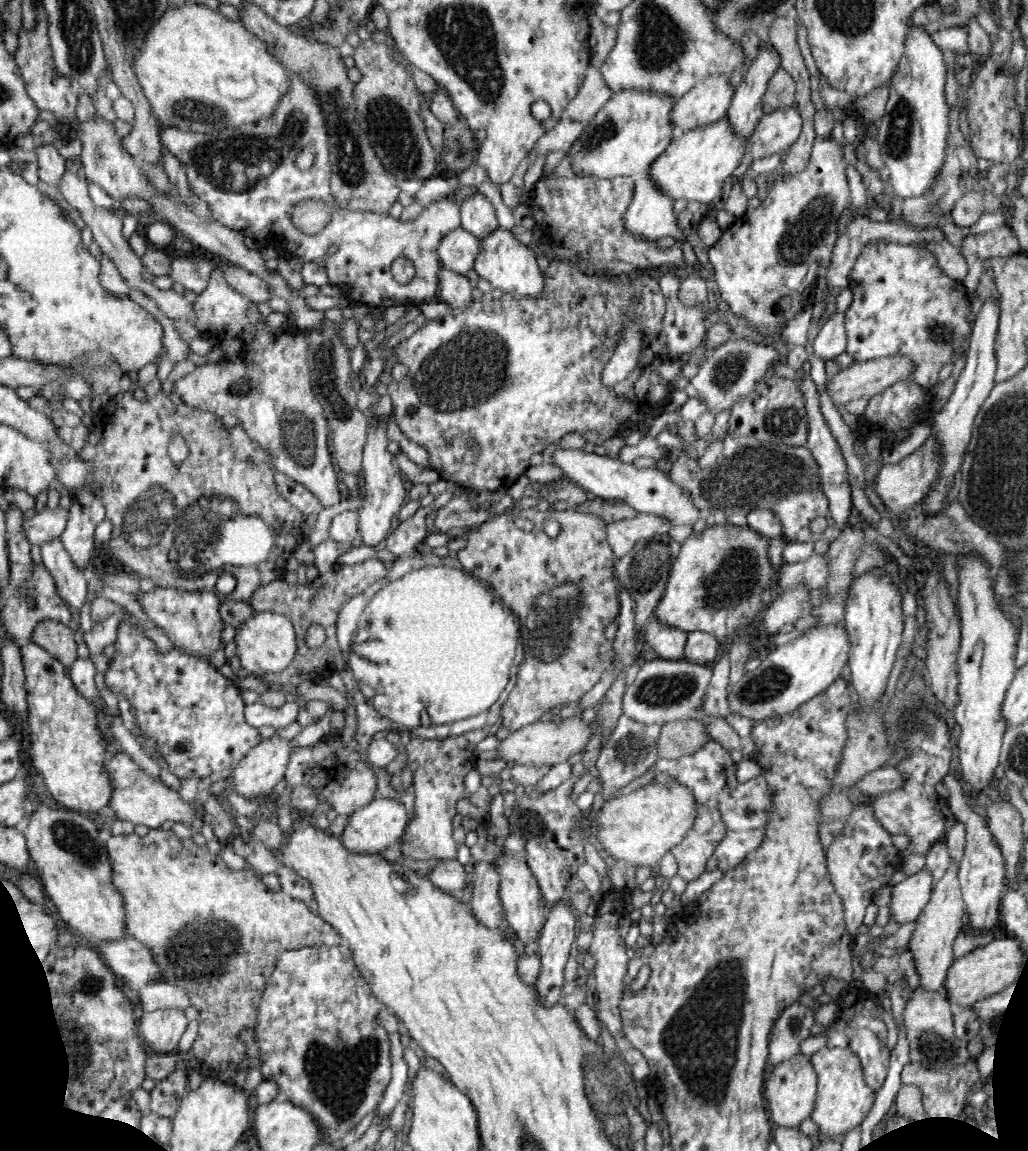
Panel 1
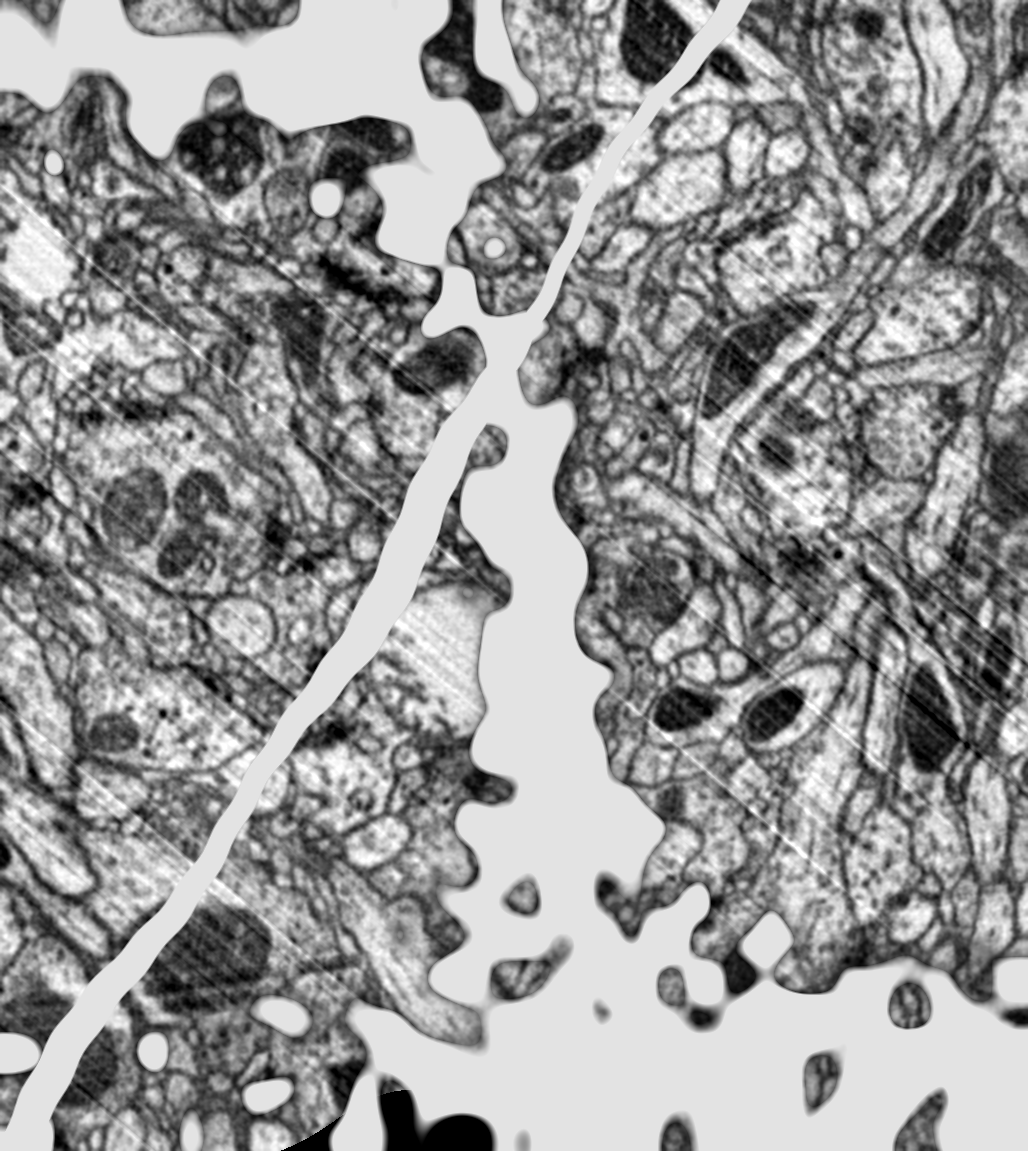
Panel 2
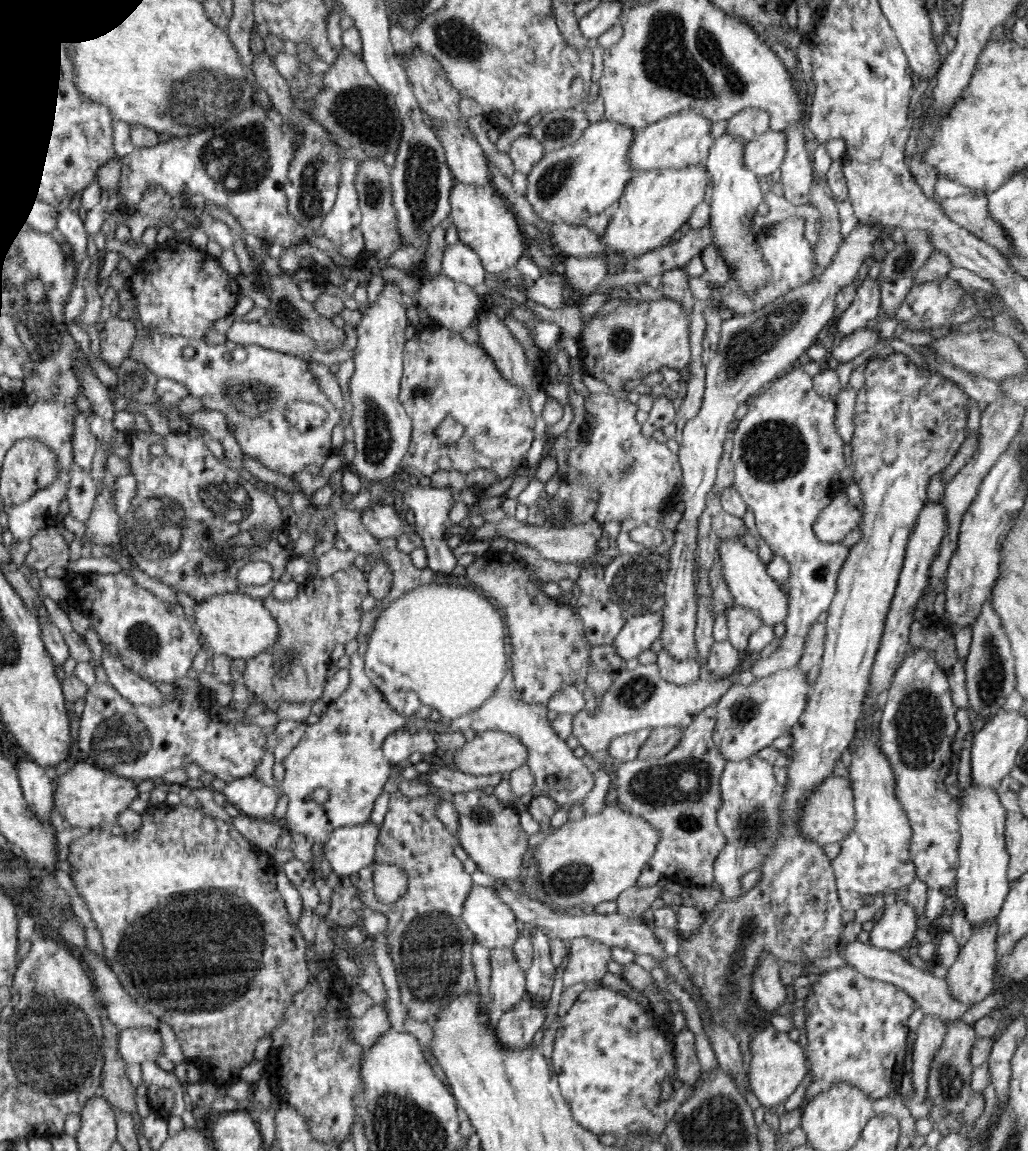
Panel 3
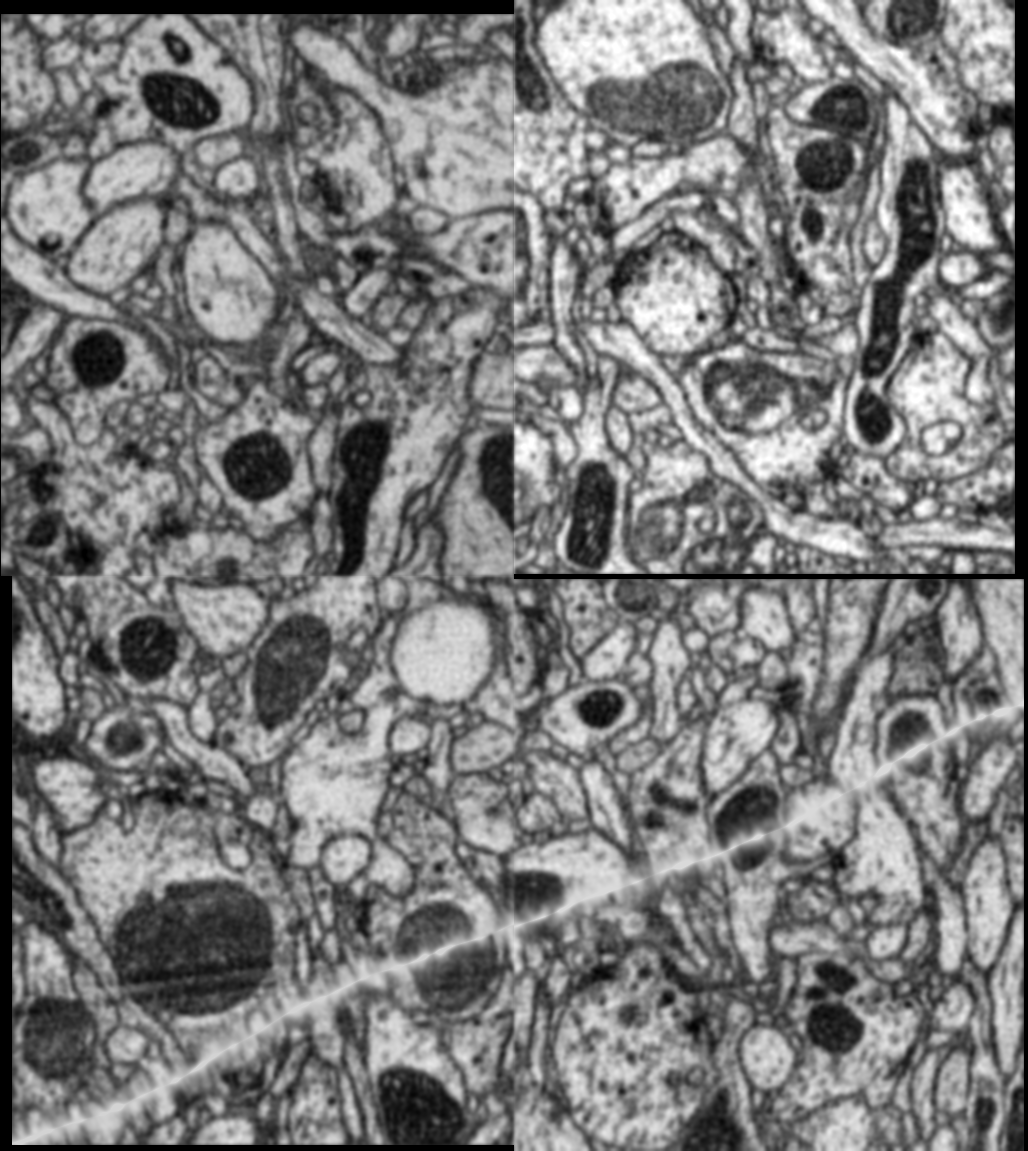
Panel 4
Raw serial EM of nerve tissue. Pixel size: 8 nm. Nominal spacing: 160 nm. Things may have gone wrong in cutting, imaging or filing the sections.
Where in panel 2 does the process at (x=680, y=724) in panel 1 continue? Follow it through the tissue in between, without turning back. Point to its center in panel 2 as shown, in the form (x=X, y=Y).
(x=694, y=760)

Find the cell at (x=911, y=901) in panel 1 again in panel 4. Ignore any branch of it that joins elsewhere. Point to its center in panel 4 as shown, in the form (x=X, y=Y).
(x=887, y=942)

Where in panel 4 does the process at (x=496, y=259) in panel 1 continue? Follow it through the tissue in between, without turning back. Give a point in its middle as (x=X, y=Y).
(x=969, y=217)

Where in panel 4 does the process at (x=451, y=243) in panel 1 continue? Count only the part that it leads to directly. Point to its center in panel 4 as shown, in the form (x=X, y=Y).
(x=957, y=270)

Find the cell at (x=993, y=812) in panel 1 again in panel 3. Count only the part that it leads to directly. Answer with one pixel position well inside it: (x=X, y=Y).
(x=1022, y=844)

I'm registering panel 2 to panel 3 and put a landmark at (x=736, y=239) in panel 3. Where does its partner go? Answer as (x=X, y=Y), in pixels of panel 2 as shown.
(x=743, y=243)

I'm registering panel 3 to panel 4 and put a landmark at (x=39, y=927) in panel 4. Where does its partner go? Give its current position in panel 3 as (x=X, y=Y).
(x=34, y=931)

